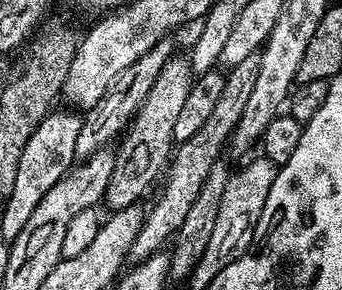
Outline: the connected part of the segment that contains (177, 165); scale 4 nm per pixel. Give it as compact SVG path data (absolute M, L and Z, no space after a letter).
M259 53L246 56L242 64L231 67L224 74L224 87L222 96L218 96L214 113L211 114L210 120L202 124L198 136L190 136L190 140L179 143L175 147L174 153L166 167L166 173L163 175L162 183L164 187L160 190L160 195L152 202L150 209L144 215L144 223L134 240L134 244L128 253L128 262L139 264L145 259L151 257L161 249L160 246L164 241L171 239L176 231L180 229L182 220L186 220L186 212L197 198L198 192L202 189L202 180L210 176L210 168L221 161L220 154L229 145L232 133L236 131L238 120L242 120L242 108L246 108L246 100L250 100L250 91L254 88L254 80L258 80L258 68L260 67Z

